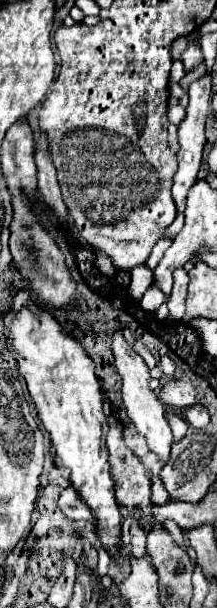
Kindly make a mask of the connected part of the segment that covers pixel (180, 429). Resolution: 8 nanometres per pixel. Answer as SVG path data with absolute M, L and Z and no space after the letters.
M168 412L168 414L166 414L166 420L168 420L170 428L172 428L174 440L182 440L182 438L186 436L186 432L188 432L188 424L186 424L186 420L184 420L182 416L174 414L174 412Z

